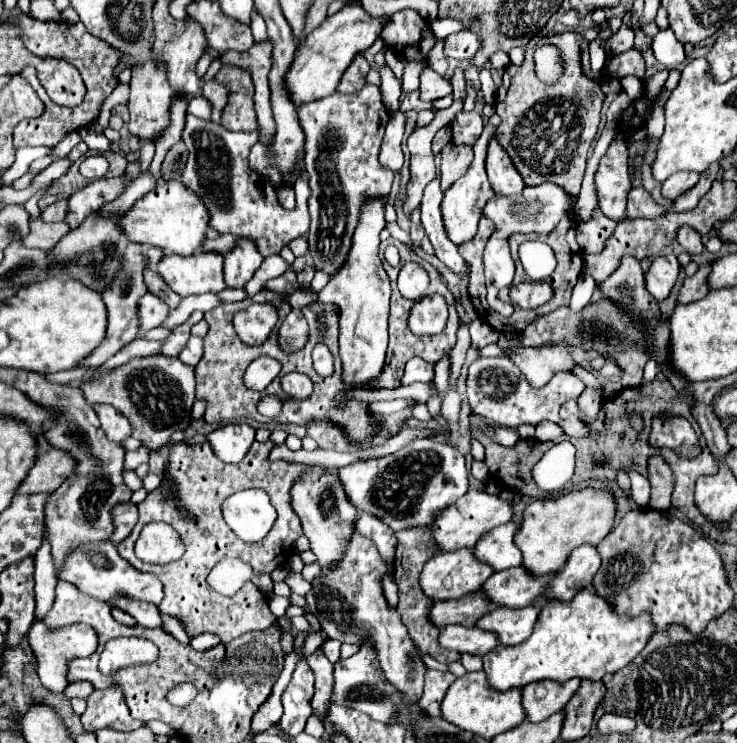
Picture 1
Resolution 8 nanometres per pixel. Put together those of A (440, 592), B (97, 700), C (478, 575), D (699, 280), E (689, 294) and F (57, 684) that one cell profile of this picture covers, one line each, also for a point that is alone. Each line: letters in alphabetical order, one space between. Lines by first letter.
A C
B
D E
F

